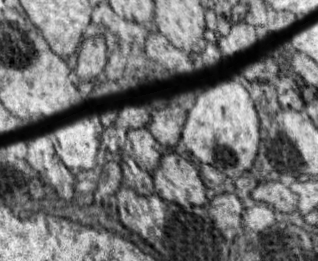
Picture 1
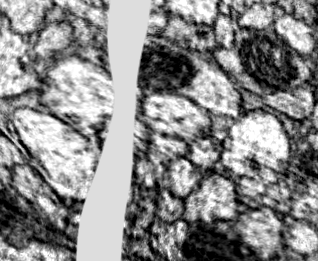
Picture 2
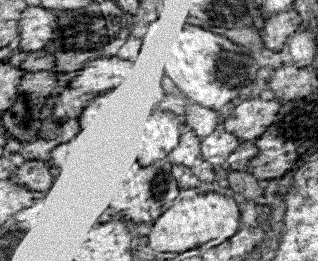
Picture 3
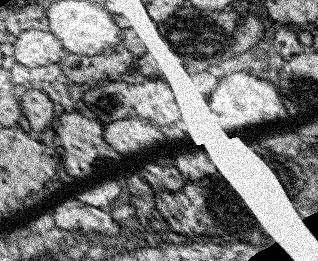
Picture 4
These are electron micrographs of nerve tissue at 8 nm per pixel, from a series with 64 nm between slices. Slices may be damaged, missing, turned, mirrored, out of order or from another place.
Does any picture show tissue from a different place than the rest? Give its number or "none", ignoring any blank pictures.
none

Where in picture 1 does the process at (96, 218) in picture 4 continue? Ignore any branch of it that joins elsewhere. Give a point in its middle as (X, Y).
(40, 154)

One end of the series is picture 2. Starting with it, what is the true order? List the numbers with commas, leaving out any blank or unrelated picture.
2, 1, 4, 3

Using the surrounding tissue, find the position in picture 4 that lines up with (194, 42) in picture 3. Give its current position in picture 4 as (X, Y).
(260, 95)

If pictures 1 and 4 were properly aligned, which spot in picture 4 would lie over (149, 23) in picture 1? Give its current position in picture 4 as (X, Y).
(62, 55)

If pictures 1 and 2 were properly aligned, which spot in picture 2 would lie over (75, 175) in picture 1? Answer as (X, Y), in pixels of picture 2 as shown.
(68, 205)

